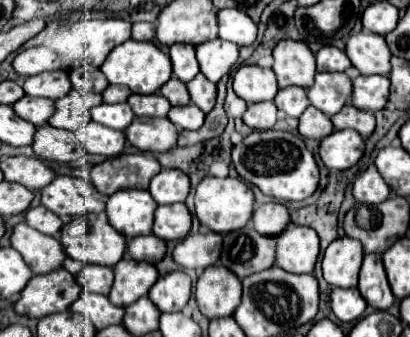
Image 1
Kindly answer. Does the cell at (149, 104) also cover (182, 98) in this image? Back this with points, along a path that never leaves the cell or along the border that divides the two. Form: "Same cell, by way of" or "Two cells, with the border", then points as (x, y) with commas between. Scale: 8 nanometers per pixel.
Two cells, with the border (159, 92), (160, 95), (163, 95), (166, 99), (168, 99), (170, 105), (173, 106)

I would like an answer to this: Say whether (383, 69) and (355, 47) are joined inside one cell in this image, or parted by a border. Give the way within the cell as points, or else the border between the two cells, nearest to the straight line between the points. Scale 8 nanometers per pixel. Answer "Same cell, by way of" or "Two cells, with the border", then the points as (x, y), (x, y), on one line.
Same cell, by way of (366, 62), (353, 50)

